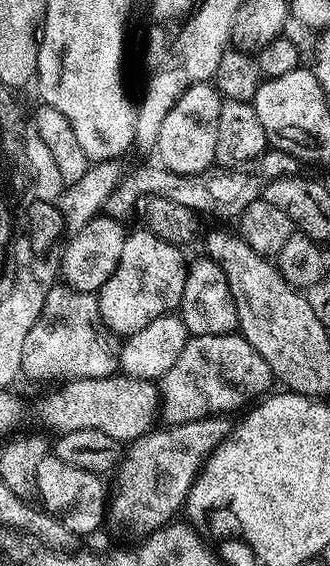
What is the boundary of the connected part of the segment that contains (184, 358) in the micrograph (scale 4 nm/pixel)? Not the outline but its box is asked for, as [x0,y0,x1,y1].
[158,335,274,424]

